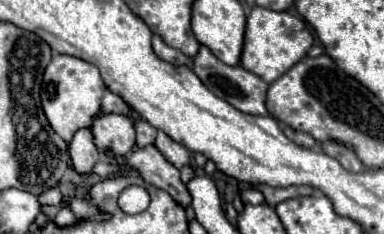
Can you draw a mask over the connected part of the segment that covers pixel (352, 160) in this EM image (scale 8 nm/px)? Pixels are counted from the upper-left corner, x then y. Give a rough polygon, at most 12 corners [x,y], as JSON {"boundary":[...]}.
{"boundary":[[322,144],[346,170],[364,172],[364,164],[346,146]]}

